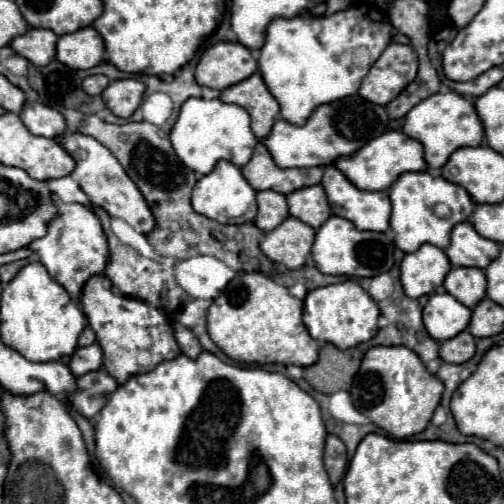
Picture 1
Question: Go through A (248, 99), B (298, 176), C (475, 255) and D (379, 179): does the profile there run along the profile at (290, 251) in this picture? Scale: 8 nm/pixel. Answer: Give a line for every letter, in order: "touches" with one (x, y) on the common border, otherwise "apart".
A: apart
B: apart
C: apart
D: apart

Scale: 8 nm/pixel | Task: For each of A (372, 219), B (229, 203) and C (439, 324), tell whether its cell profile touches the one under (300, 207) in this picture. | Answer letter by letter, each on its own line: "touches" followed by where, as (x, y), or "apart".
A: touches (327, 199)
B: apart
C: apart

